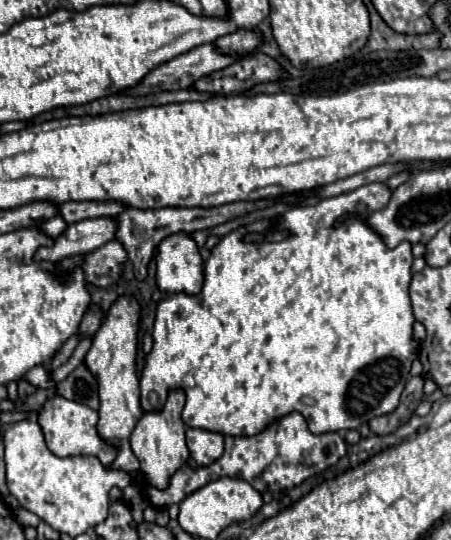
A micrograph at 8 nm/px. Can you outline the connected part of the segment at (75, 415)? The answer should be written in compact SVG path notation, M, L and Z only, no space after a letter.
M55 395L45 401L45 405L39 411L39 425L45 433L47 447L57 455L57 457L73 457L73 455L93 455L97 457L105 469L111 469L119 449L113 443L107 443L99 431L97 431L97 421L99 413L93 411L91 407L83 403L75 403L69 399L63 399L61 395Z

